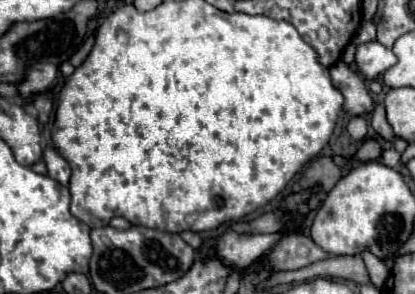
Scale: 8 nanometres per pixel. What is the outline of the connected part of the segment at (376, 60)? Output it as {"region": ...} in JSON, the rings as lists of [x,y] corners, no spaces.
{"region":[[[370,41],[370,43],[362,43],[356,47],[356,65],[360,69],[360,73],[368,79],[376,79],[378,75],[382,75],[386,69],[390,69],[396,63],[396,55],[392,53],[392,49],[384,47],[378,41]]]}

